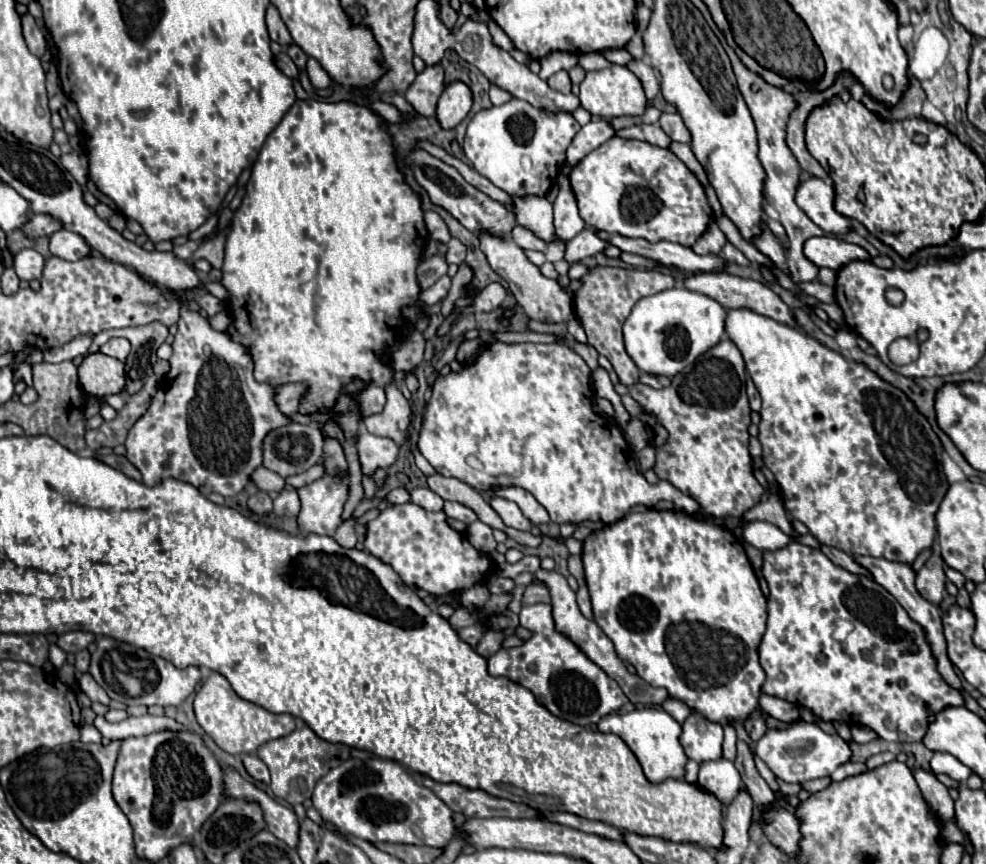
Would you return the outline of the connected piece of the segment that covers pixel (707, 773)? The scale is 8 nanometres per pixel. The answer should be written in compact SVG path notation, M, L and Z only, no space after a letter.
M715 759L715 761L703 761L699 765L699 785L719 797L723 805L729 805L731 797L741 787L741 777L735 765L727 759Z

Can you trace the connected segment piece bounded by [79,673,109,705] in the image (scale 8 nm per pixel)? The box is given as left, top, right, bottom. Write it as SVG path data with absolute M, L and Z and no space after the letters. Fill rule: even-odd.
M83 673L83 675L79 677L79 687L81 687L81 691L83 691L91 701L99 701L99 703L103 703L103 705L109 705L107 693L97 685L97 681L91 677L91 673Z

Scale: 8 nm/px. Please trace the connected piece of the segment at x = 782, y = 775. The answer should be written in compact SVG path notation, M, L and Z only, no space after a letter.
M803 719L791 721L785 729L767 729L767 733L757 741L755 749L767 767L785 783L805 783L811 779L831 777L839 765L851 761L851 747L845 739L839 735L829 735L819 725Z

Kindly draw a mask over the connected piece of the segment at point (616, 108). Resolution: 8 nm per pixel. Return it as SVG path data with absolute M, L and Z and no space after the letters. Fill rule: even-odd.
M611 65L601 71L587 71L581 83L579 99L581 99L581 107L585 107L591 115L597 115L603 119L613 119L621 115L641 115L647 103L641 81L627 67L621 67L621 65Z

